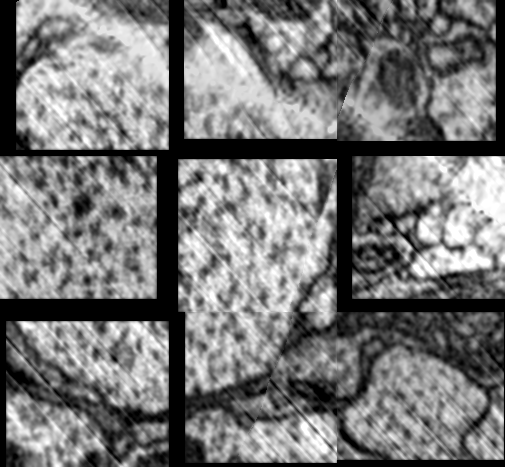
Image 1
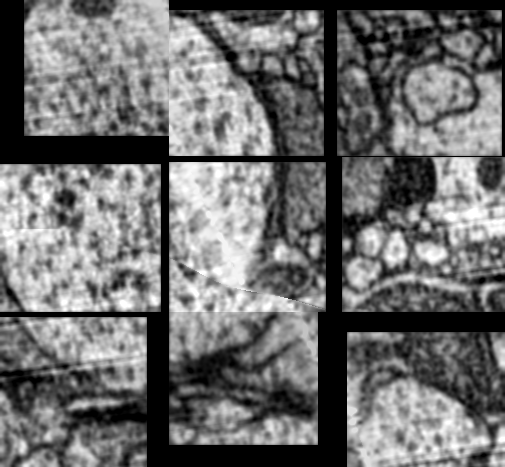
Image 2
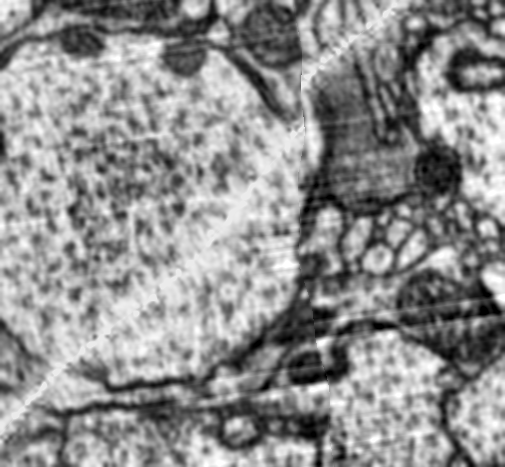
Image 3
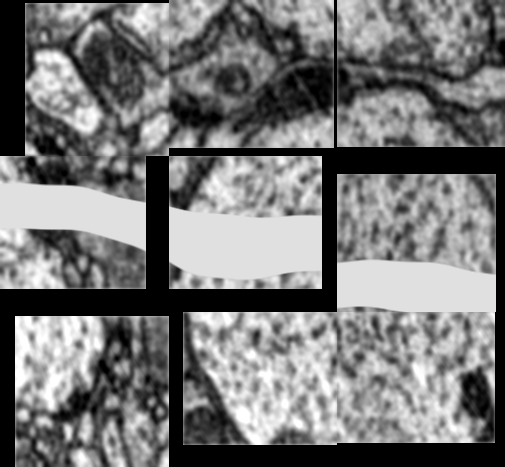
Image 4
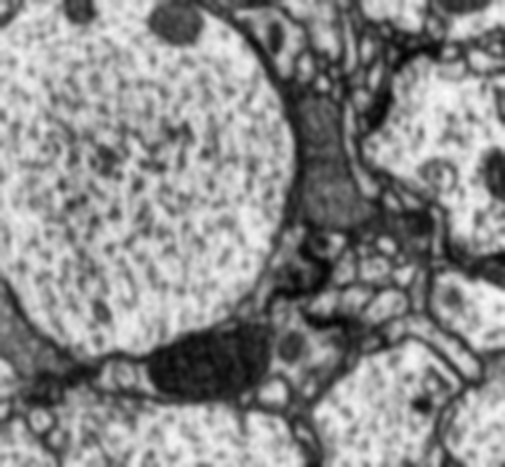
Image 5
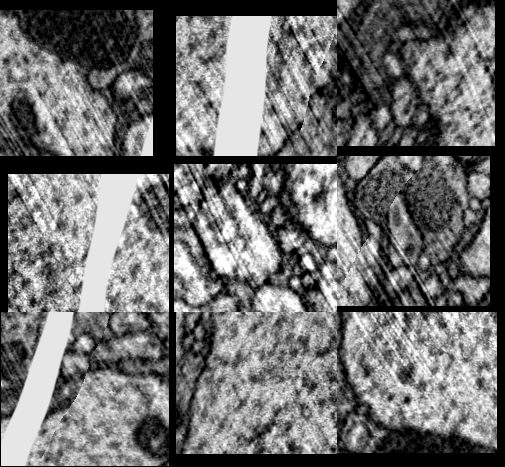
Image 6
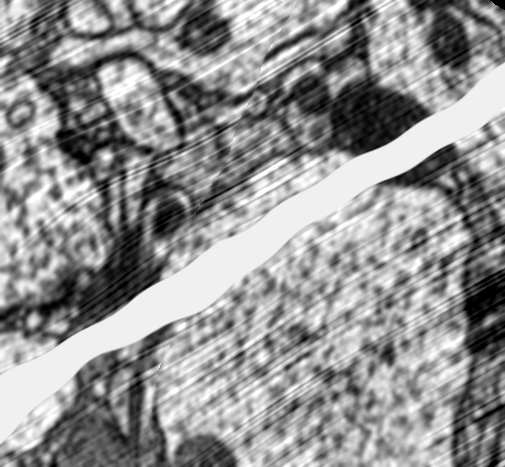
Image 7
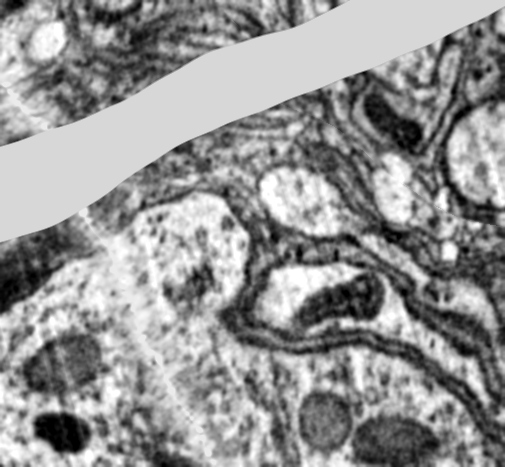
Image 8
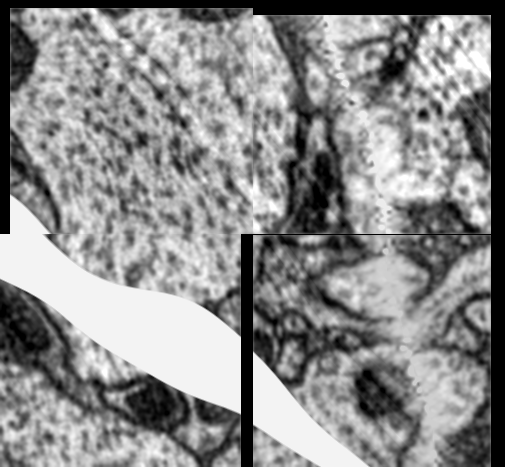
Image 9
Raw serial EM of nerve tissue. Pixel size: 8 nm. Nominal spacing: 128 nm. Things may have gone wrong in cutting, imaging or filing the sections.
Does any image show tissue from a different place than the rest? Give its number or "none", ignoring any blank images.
8

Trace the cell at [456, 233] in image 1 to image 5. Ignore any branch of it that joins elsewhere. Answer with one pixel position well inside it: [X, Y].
[394, 302]

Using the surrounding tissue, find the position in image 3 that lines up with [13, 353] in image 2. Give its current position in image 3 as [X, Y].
[3, 361]

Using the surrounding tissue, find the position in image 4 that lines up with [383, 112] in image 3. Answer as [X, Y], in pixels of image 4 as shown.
[129, 336]

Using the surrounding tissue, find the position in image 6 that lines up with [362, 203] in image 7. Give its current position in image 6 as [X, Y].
[474, 415]

